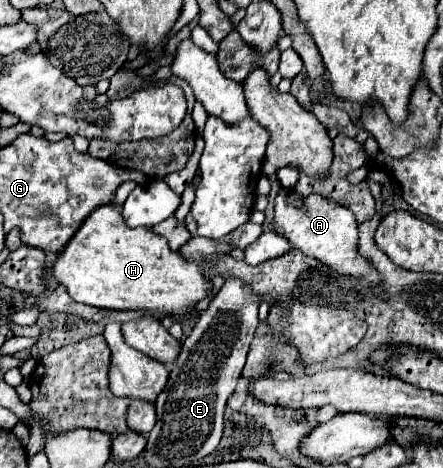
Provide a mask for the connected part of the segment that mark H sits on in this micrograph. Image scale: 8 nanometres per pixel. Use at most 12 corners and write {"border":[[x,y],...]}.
{"border":[[97,206],[55,256],[75,302],[177,320],[209,296],[193,262]]}

